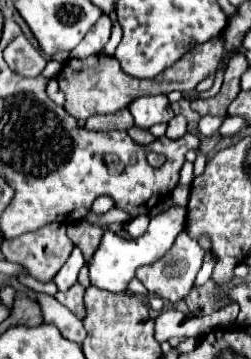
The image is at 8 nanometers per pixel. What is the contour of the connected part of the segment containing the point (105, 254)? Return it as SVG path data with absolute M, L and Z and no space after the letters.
M171 206L165 212L157 214L151 218L149 228L145 230L143 236L139 238L123 238L111 230L105 230L101 244L97 248L97 252L91 258L89 264L89 280L93 286L101 288L101 290L109 290L109 292L125 292L127 284L135 278L135 272L139 266L147 266L153 264L155 260L163 258L163 254L173 246L175 238L179 236L179 232L183 230L183 220L185 220L185 208L183 206Z

